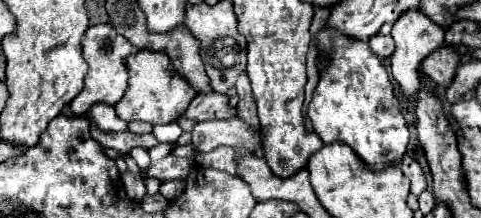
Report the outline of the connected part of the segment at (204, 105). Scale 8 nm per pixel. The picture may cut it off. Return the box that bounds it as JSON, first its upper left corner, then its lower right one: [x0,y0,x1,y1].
[185,93,237,121]

